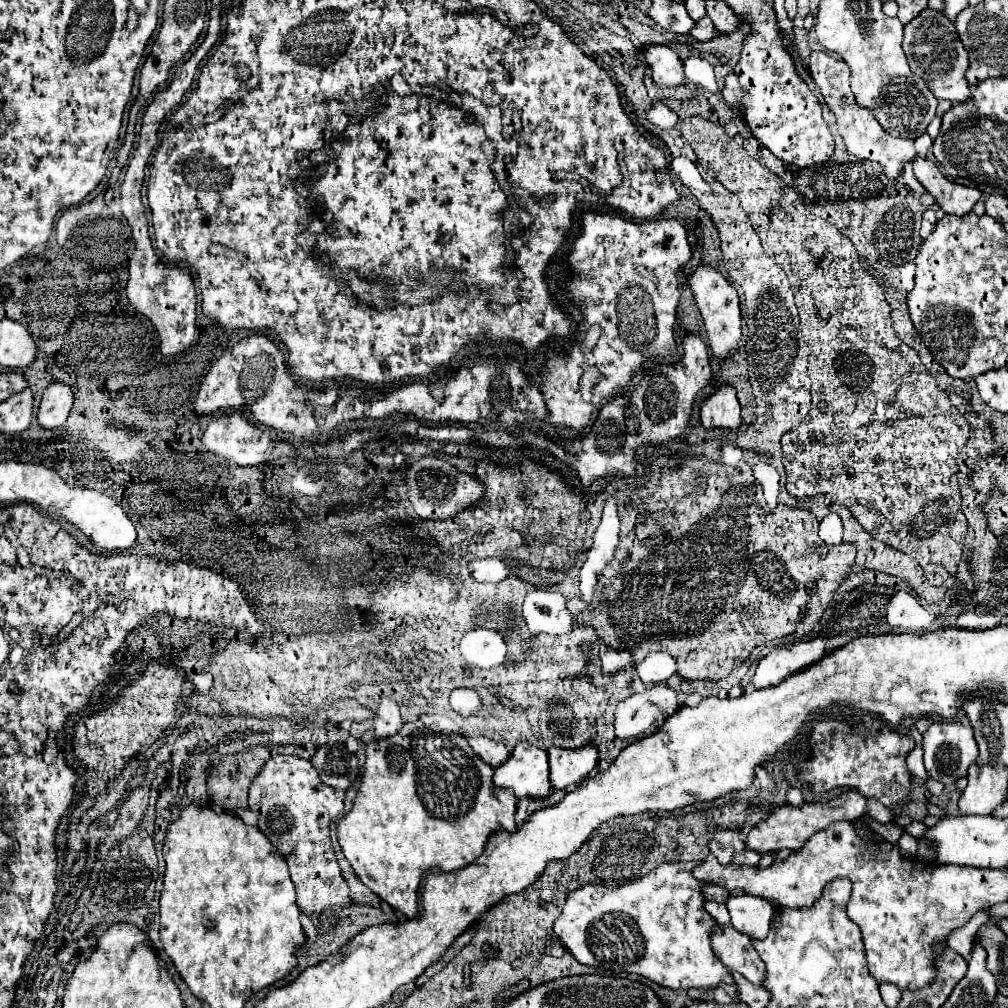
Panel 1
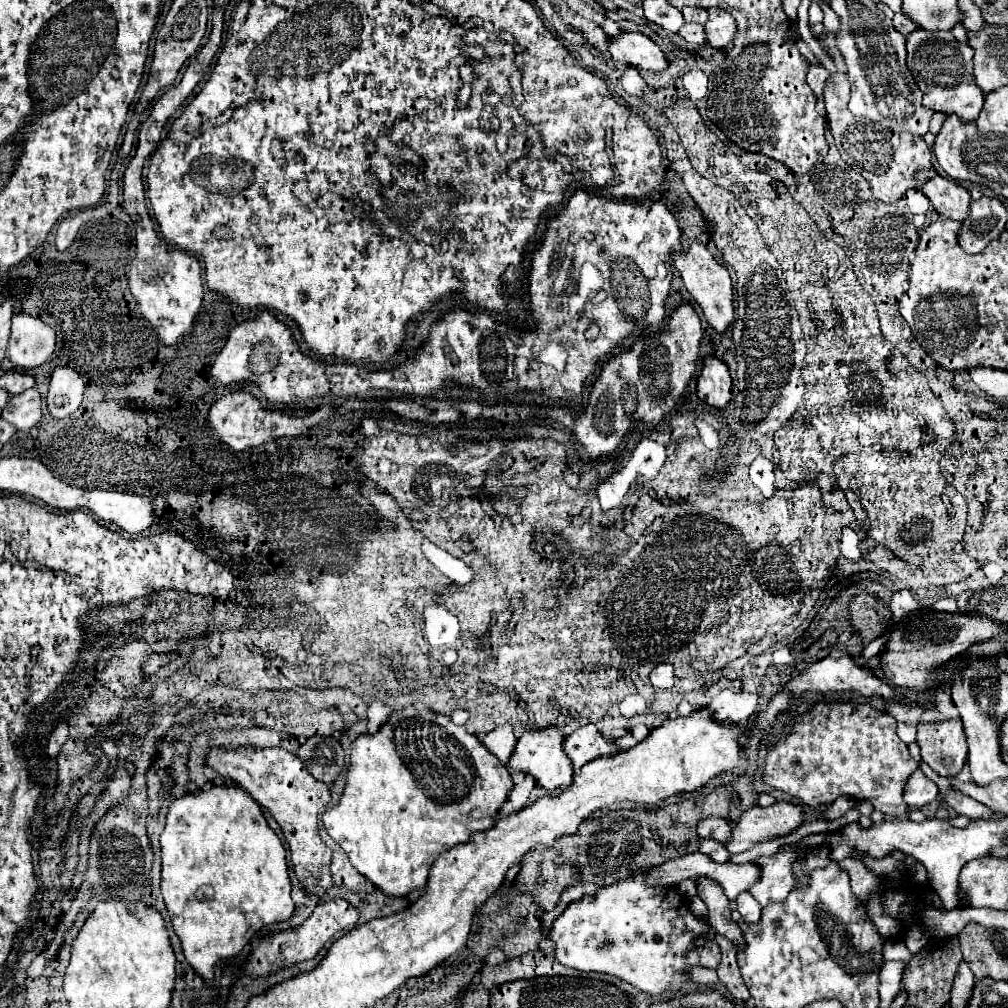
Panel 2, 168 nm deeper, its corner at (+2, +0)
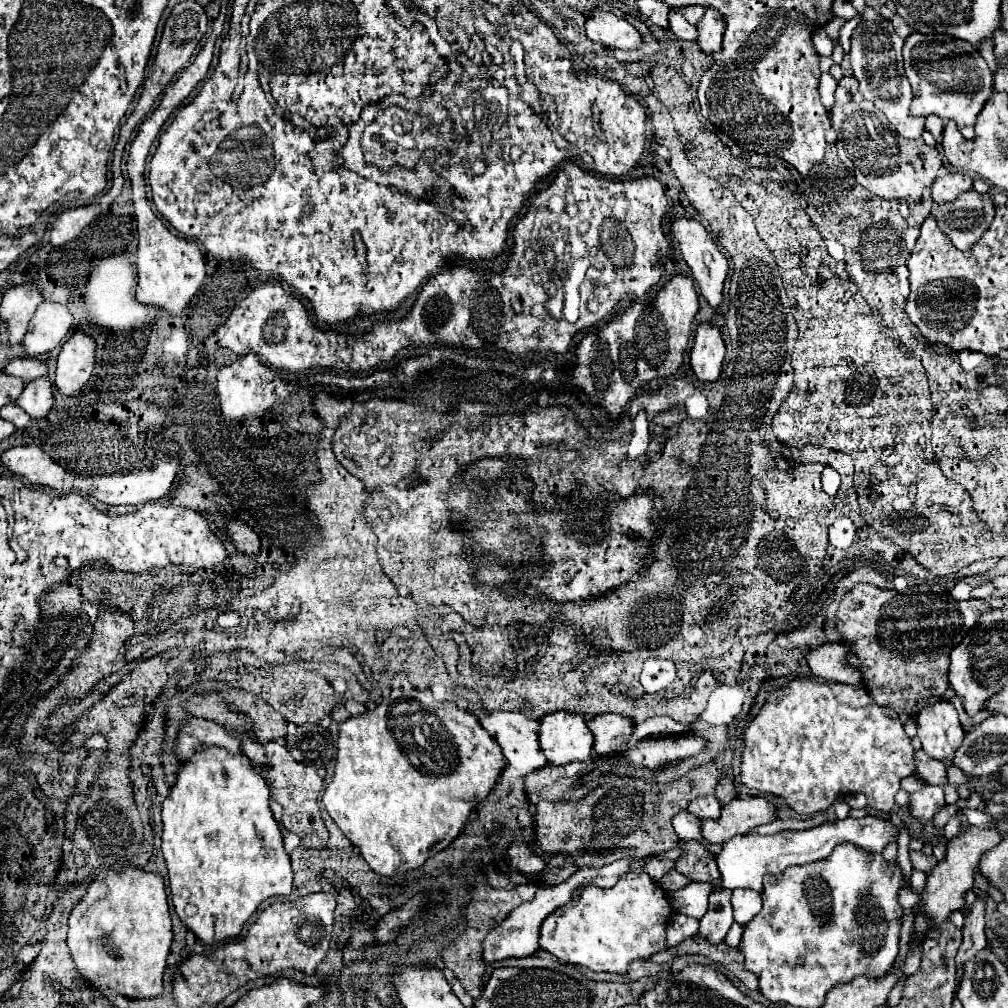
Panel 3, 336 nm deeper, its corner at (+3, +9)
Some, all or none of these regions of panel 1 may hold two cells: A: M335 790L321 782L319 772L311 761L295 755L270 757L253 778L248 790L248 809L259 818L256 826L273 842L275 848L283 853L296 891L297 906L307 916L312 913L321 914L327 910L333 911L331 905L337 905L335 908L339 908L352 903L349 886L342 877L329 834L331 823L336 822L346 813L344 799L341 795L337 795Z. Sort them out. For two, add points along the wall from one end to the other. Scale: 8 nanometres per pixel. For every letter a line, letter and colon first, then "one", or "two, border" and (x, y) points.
A: one

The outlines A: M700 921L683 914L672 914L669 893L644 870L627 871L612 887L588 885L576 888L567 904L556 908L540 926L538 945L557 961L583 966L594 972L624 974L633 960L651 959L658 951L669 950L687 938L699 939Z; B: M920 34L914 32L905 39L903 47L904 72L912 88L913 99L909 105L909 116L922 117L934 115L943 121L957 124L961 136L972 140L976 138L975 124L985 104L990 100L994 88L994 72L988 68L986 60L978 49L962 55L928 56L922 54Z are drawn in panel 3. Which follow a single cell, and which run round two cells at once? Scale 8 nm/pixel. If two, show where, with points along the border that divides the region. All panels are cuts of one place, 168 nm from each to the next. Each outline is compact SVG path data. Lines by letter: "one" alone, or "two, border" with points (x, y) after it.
A: two, border (672, 914), (665, 927), (664, 949)
B: one

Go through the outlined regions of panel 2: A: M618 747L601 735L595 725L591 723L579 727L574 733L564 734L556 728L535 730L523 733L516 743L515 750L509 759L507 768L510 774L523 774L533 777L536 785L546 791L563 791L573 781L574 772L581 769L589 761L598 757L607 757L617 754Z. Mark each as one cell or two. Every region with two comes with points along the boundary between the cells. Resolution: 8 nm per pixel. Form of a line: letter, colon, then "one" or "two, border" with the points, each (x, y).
A: two, border (566, 734), (561, 746), (574, 771)

